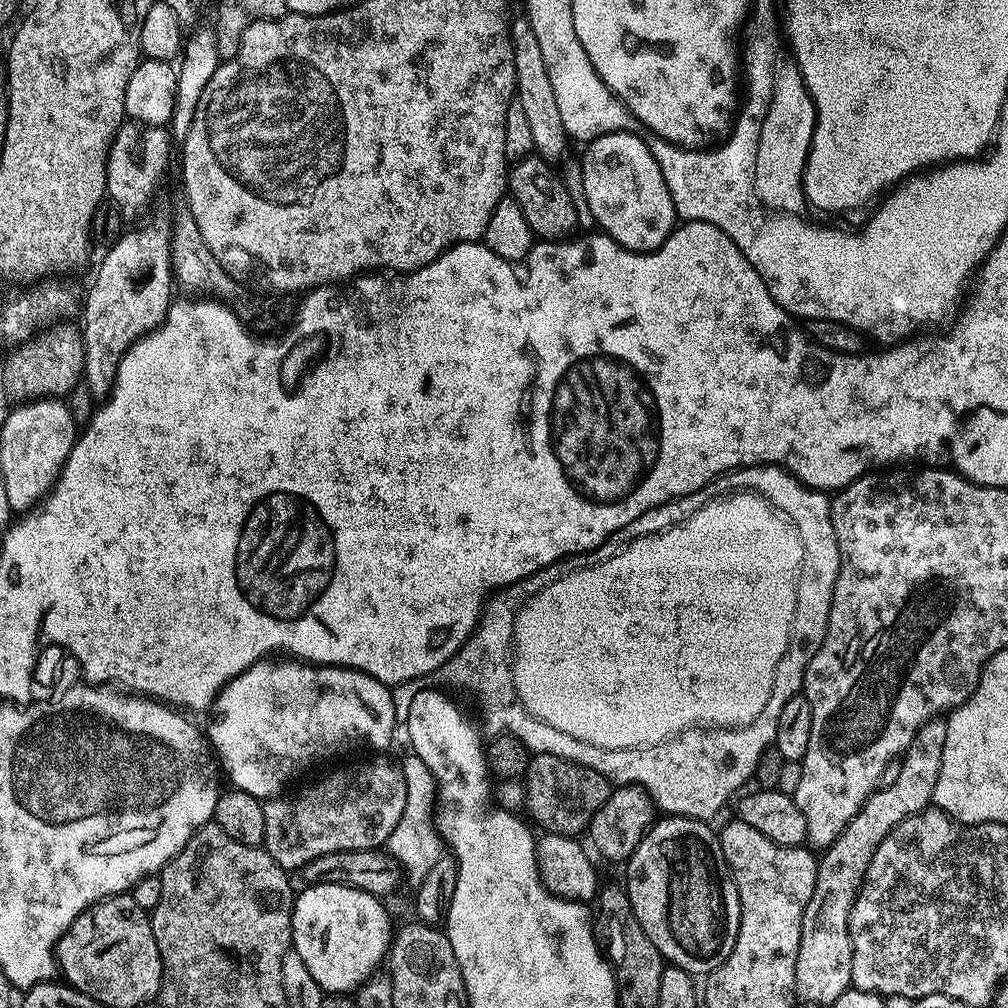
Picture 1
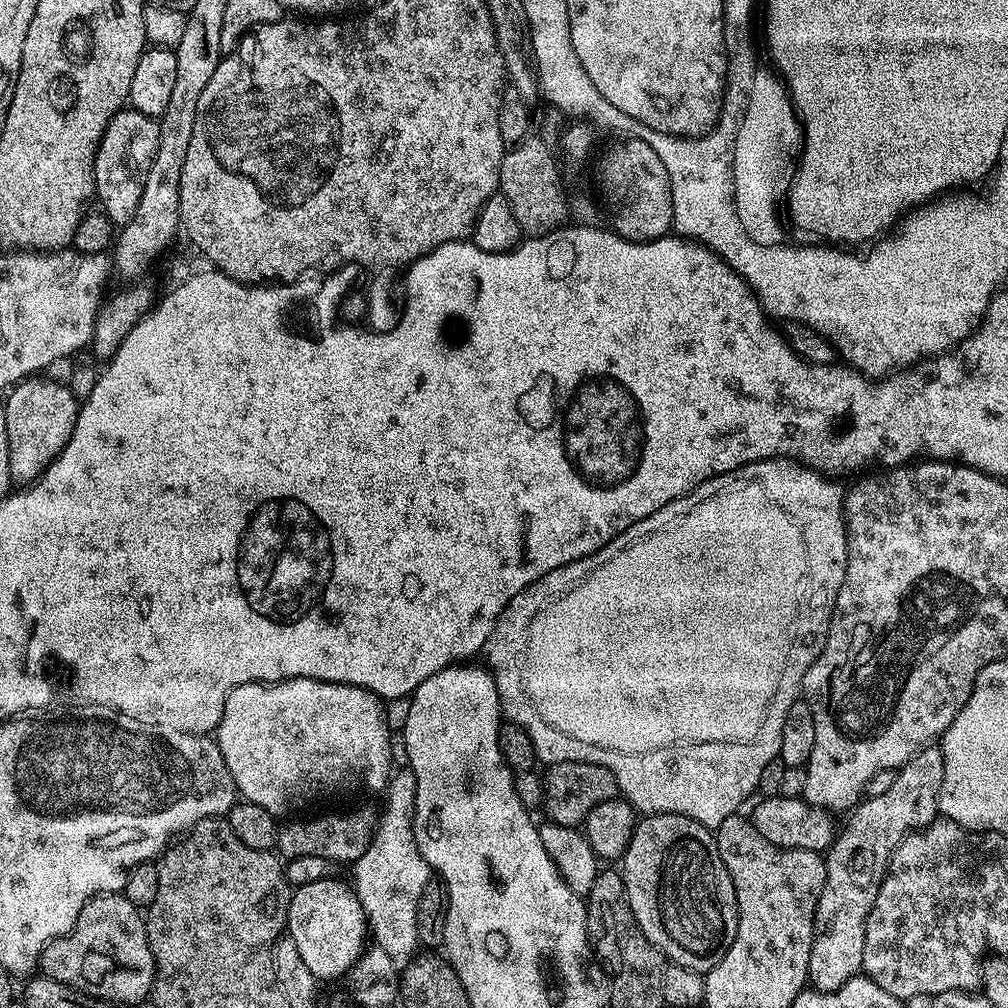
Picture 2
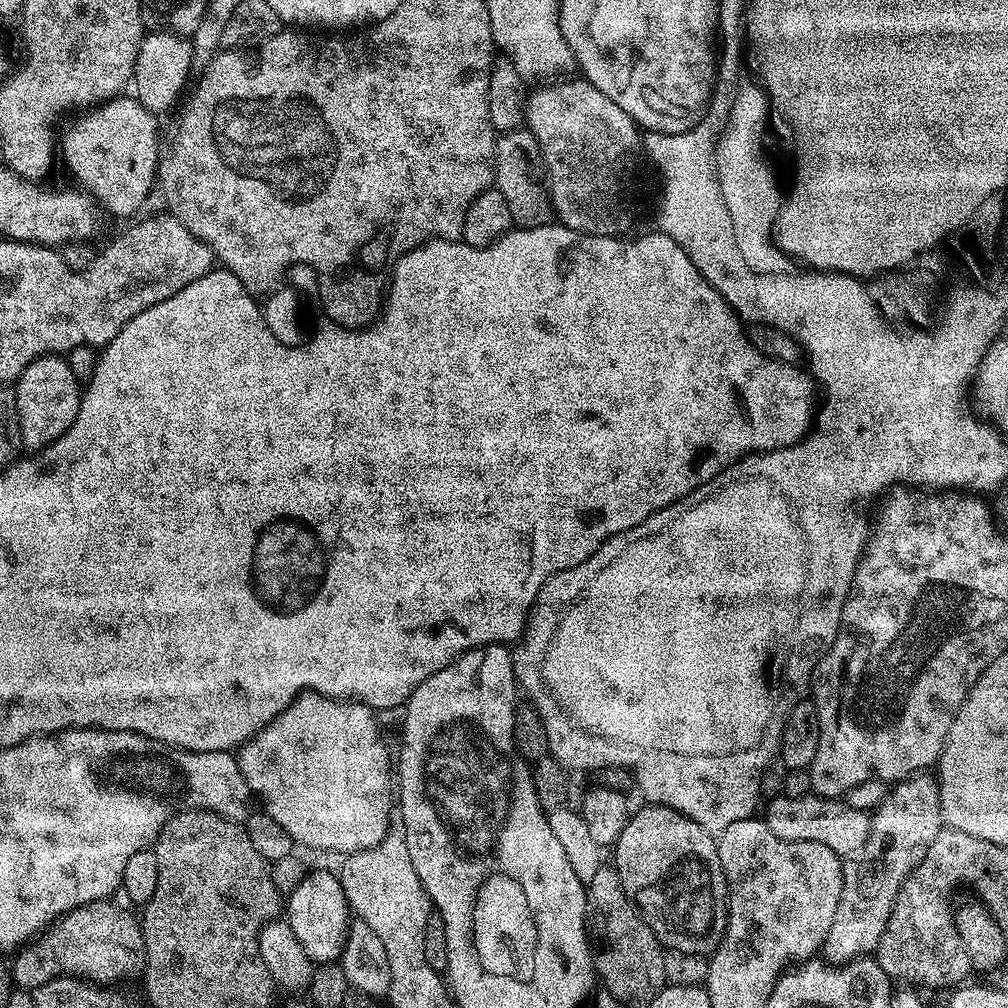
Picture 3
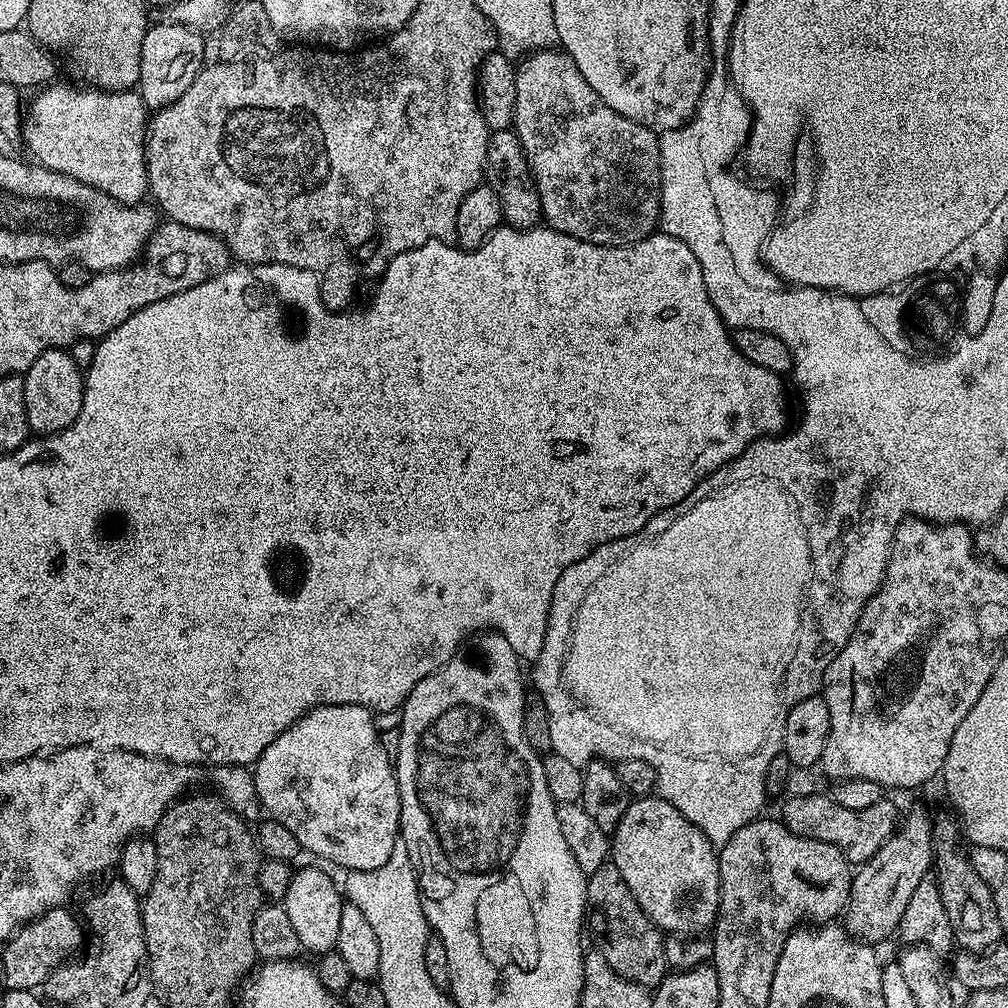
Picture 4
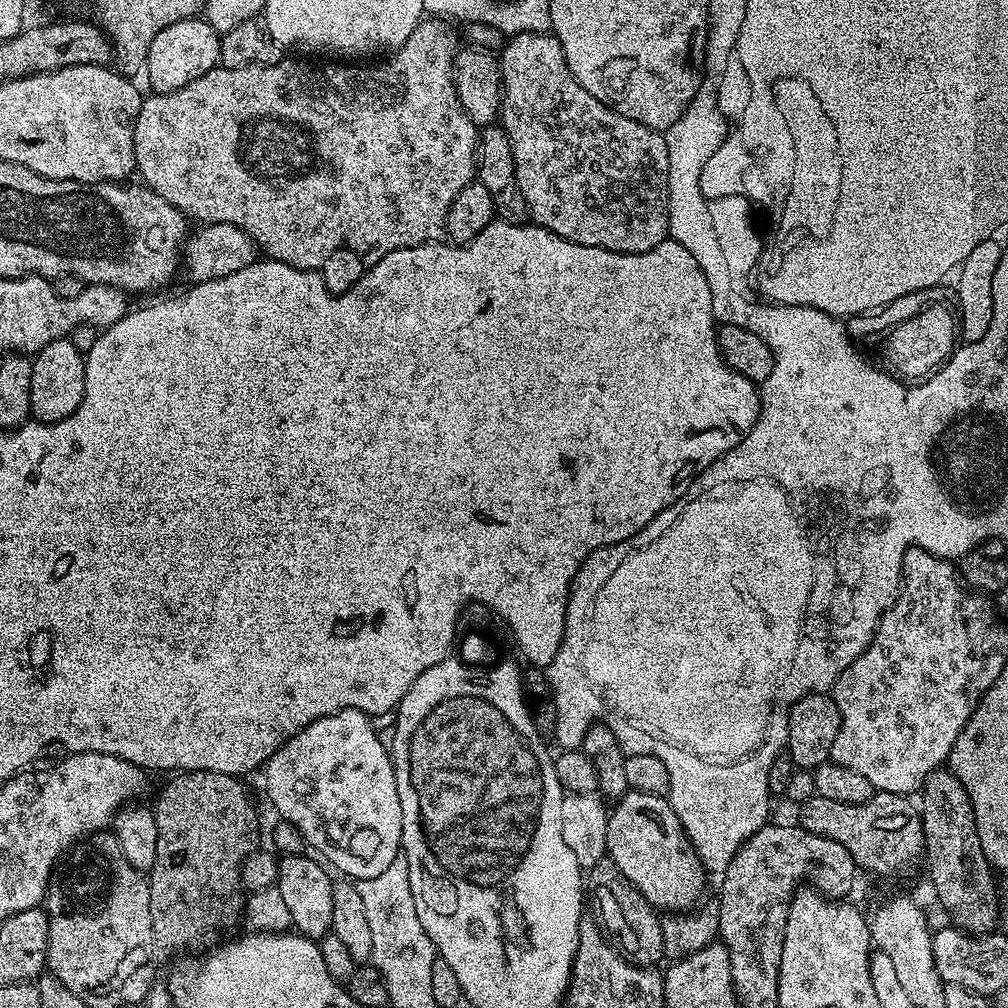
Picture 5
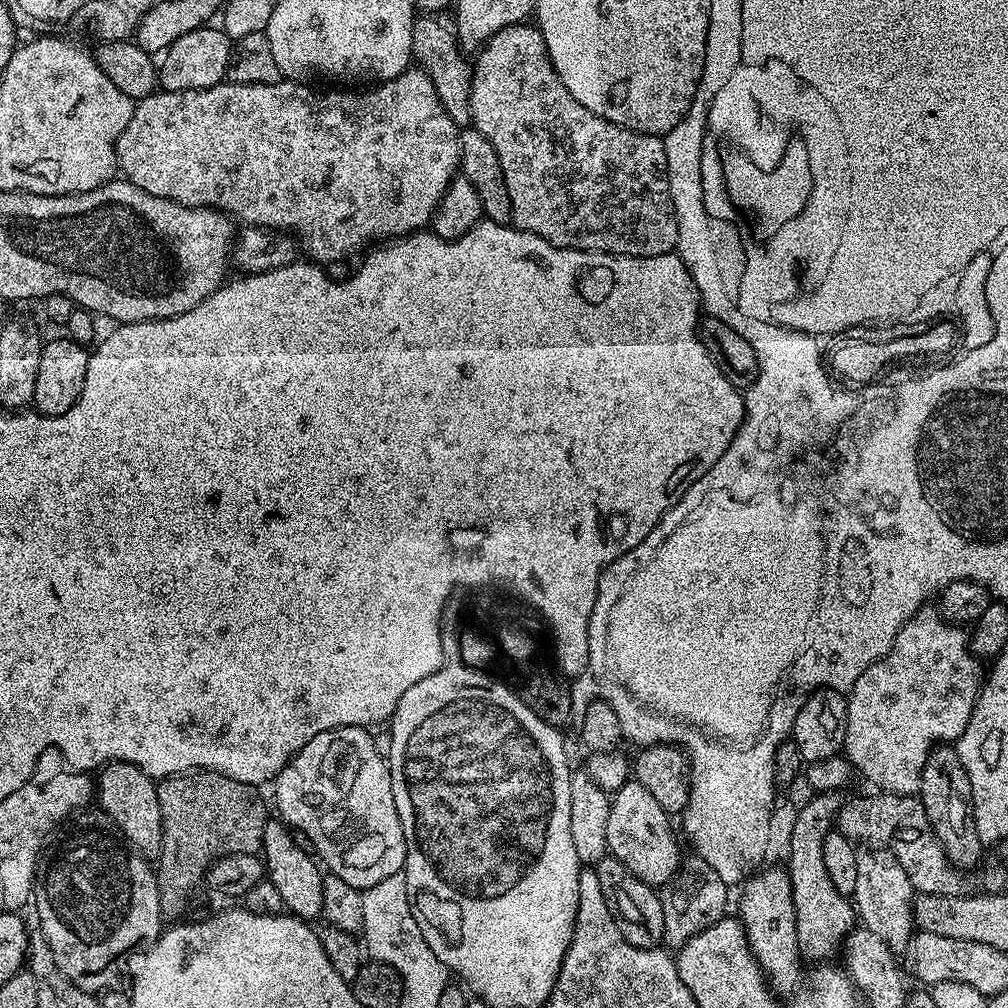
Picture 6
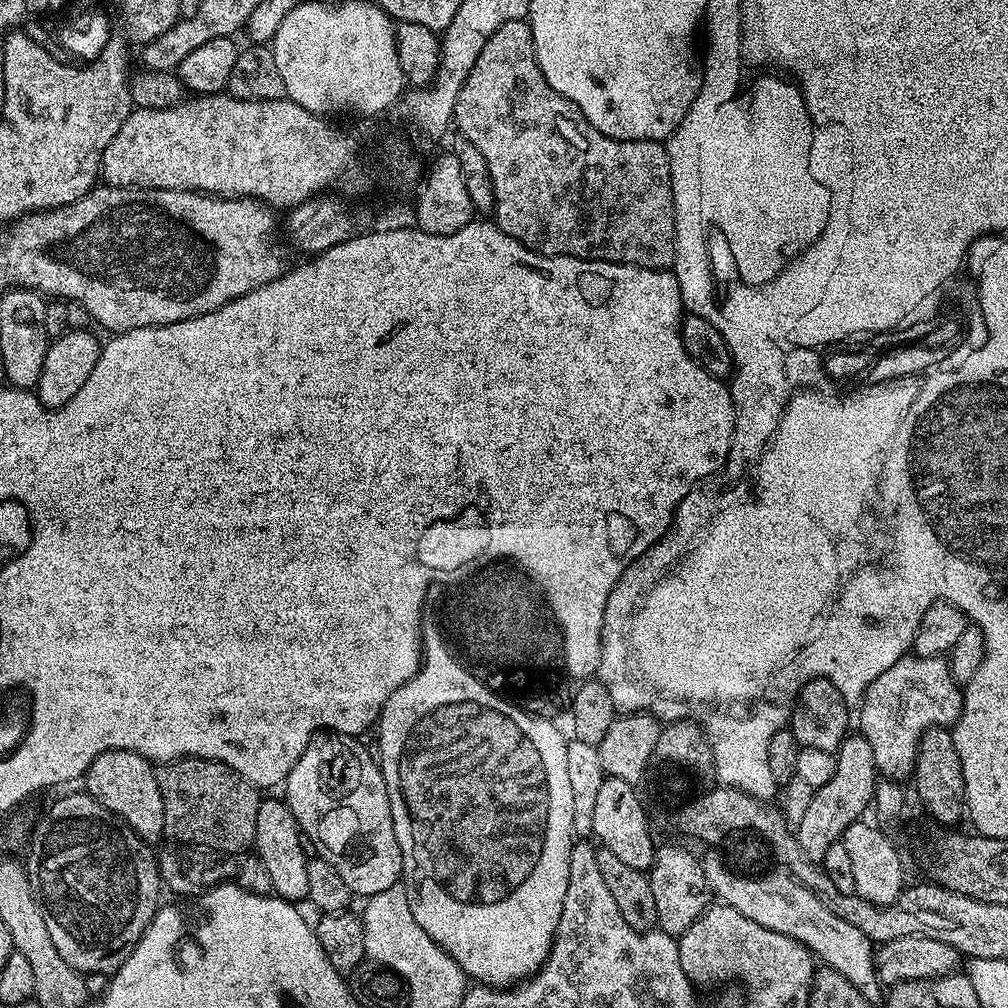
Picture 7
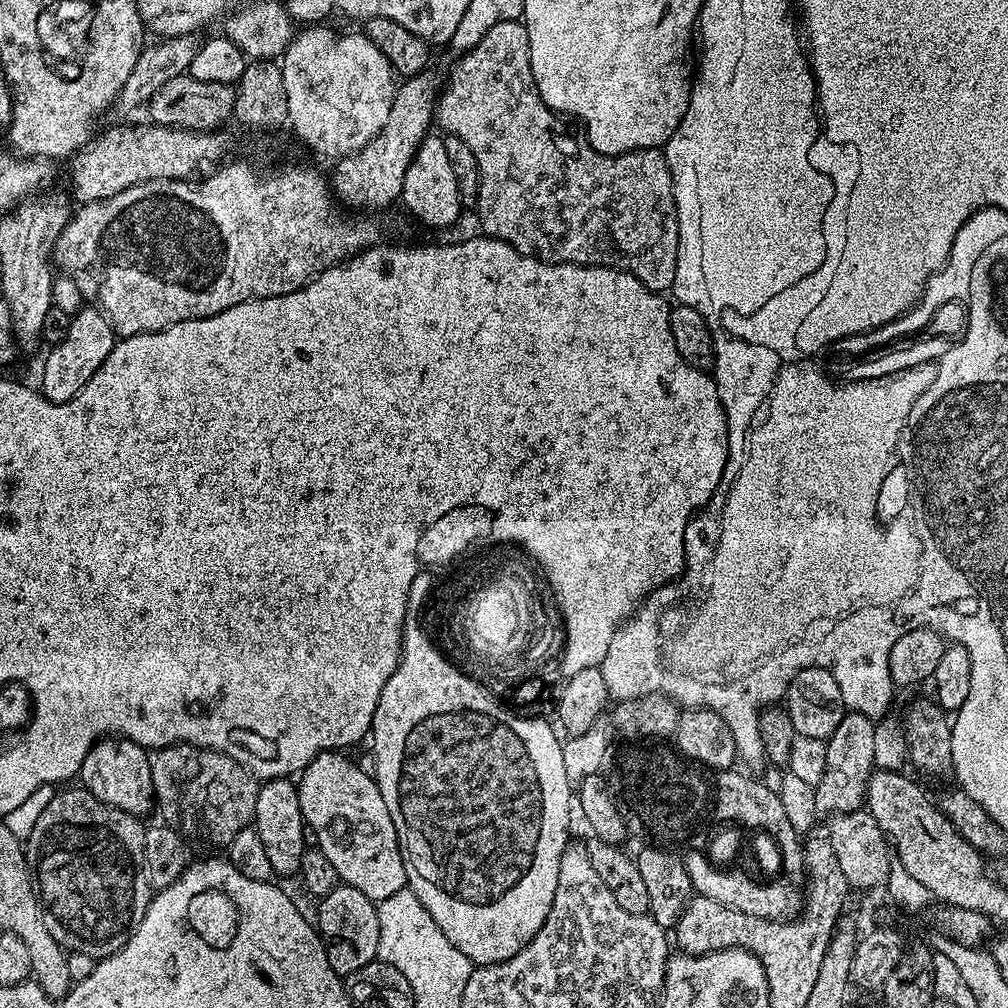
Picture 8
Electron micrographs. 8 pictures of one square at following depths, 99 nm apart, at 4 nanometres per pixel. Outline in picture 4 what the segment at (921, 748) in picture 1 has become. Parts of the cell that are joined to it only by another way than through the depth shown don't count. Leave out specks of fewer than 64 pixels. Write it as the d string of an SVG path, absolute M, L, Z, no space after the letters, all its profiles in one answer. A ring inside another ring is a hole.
M916 808L908 816L908 821L901 823L884 845L864 864L855 869L852 878L852 889L849 892L847 907L842 913L842 924L849 936L873 946L879 945L879 940L895 933L905 919L904 911L914 898L914 890L929 875L934 864L934 845L932 843L933 817L927 816L922 809Z

